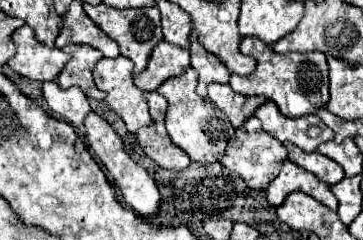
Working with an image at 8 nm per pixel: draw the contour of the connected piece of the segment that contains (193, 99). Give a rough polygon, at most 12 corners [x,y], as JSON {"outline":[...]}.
{"outline":[[196,69],[164,81],[166,129],[190,161],[218,163],[232,123],[196,93]]}

